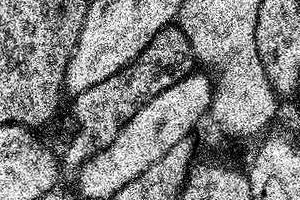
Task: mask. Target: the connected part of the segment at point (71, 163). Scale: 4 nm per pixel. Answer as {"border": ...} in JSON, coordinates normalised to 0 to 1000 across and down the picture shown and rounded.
{"border":[[[573,125],[537,145],[510,185],[510,205],[497,205],[497,225],[483,225],[483,245],[470,245],[463,280],[427,335],[377,365],[377,385],[360,385],[353,405],[310,425],[310,445],[283,445],[283,465],[247,480],[240,515],[250,520],[237,535],[237,595],[250,610],[250,660],[240,665],[223,740],[210,765],[203,755],[207,850],[213,860],[237,855],[233,865],[260,860],[273,815],[297,805],[323,765],[337,765],[337,745],[377,725],[377,685],[390,685],[390,665],[403,665],[417,605],[430,605],[430,585],[443,585],[443,565],[457,565],[457,545],[470,545],[470,525],[483,525],[483,505],[510,505],[510,485],[523,485],[523,465],[563,445],[563,425],[590,425],[590,405],[640,370],[650,330],[650,270],[630,225],[630,185],[617,185],[617,165],[593,125]]]}

